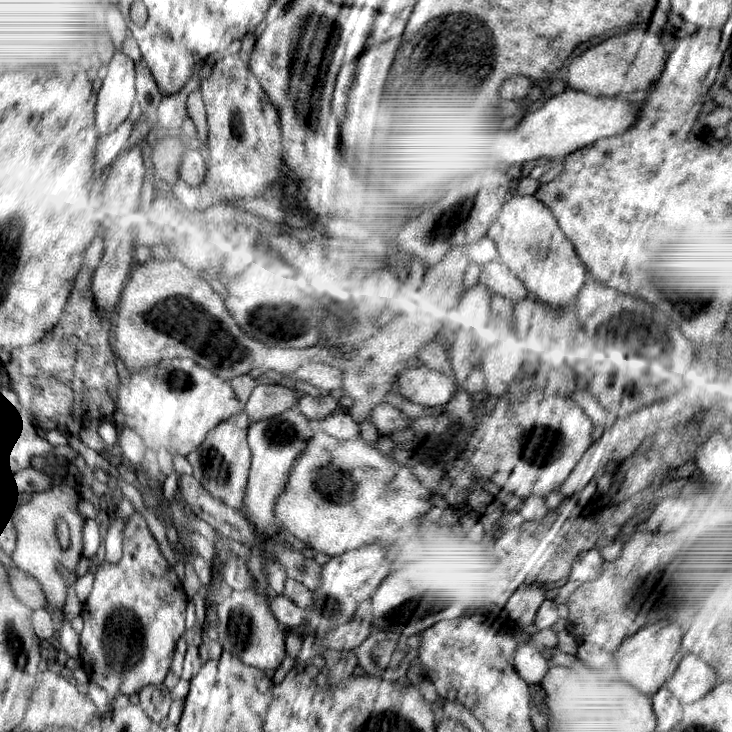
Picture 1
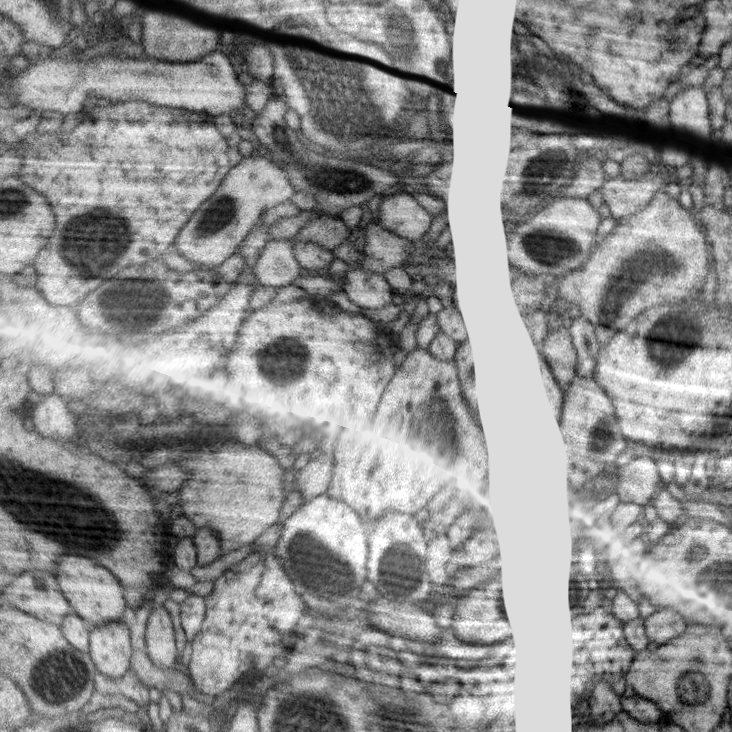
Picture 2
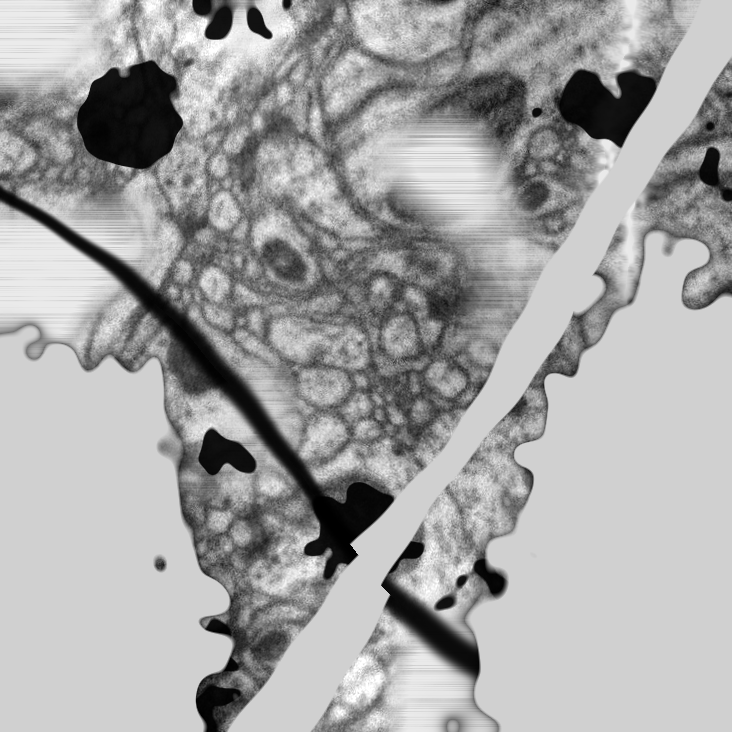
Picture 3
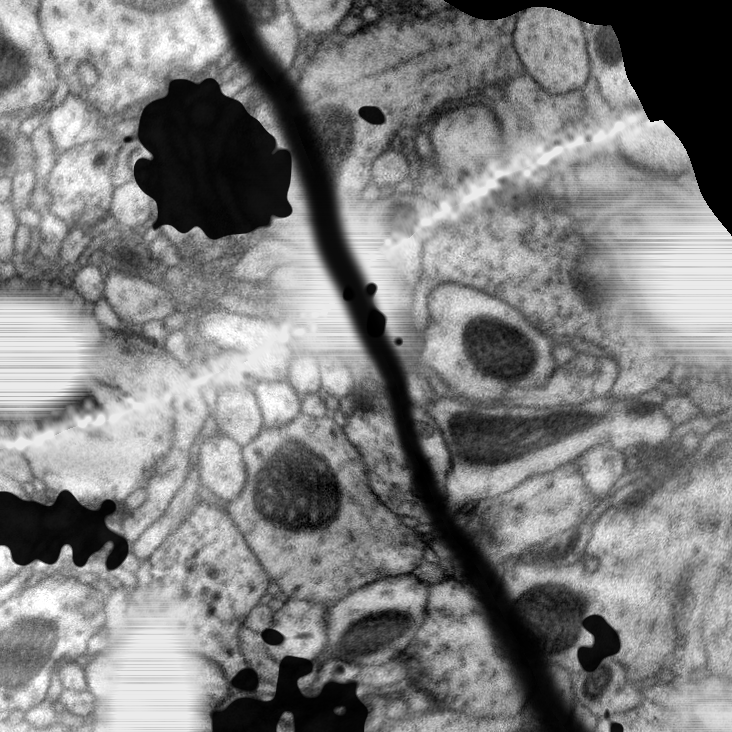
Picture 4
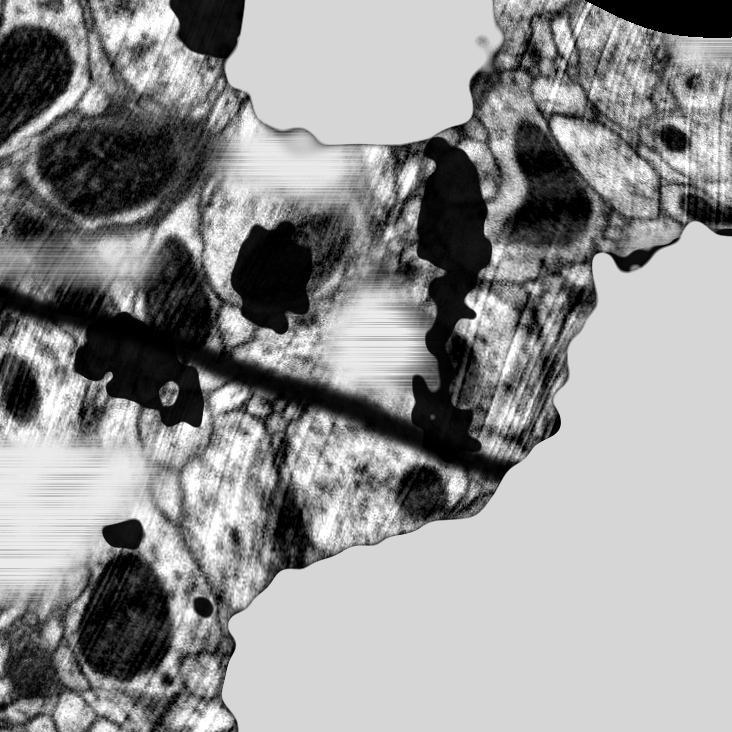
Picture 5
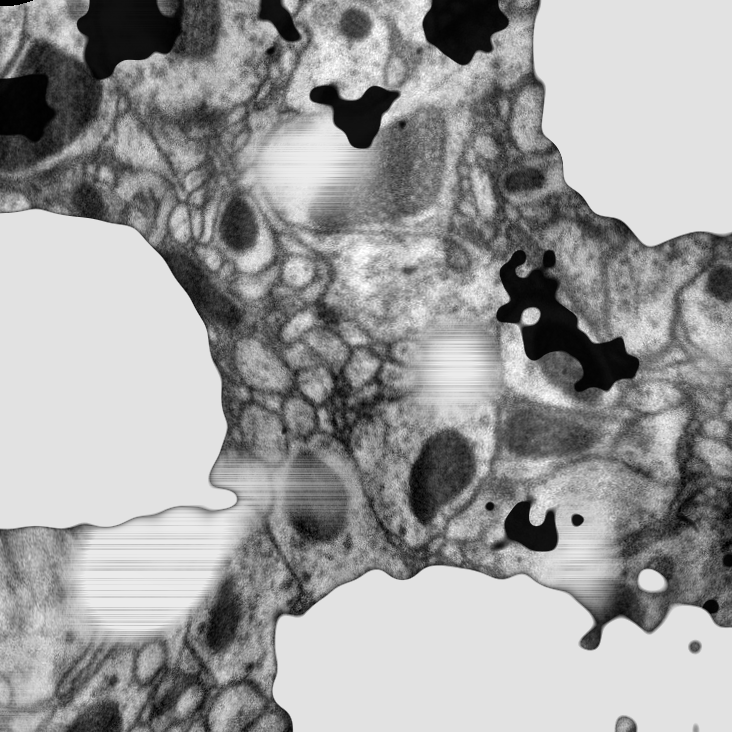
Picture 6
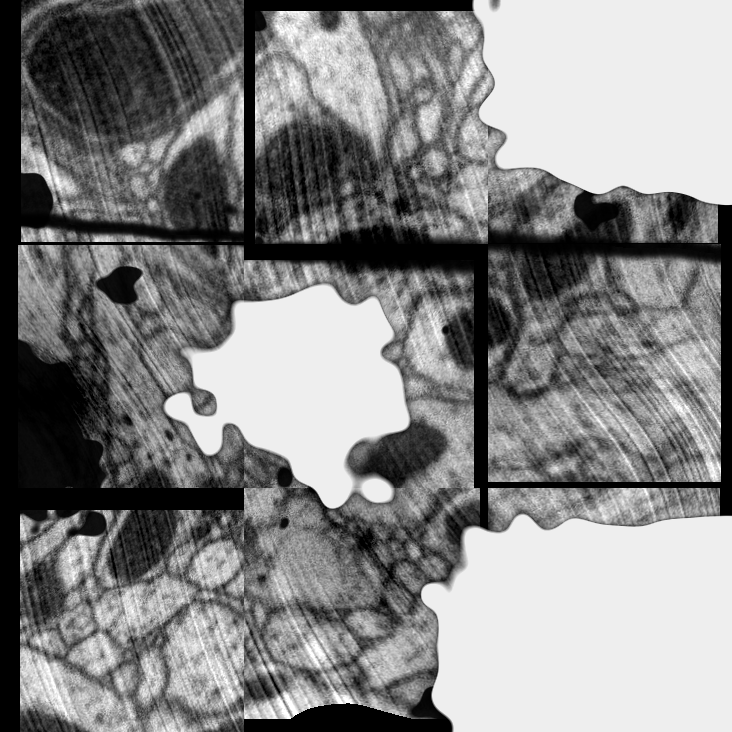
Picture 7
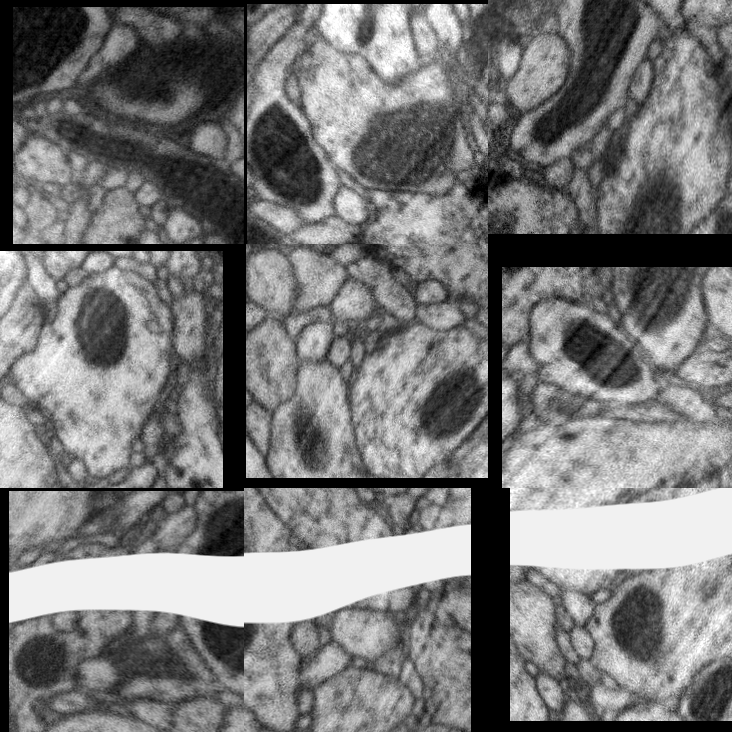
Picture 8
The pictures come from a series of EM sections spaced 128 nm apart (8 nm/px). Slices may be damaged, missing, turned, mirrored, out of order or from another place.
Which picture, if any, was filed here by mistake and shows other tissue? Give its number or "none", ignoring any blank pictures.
none

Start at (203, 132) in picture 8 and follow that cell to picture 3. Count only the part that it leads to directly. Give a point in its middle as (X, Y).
(223, 212)

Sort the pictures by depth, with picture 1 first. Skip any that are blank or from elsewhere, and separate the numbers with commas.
1, 2, 3, 4, 6, 8, 5, 7

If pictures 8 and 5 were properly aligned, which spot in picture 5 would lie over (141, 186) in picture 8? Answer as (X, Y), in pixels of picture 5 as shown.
(36, 279)

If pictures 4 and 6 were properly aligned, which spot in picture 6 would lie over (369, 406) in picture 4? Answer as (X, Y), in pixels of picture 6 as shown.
(376, 418)

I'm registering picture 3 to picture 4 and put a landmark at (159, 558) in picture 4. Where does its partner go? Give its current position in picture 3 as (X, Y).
(245, 532)

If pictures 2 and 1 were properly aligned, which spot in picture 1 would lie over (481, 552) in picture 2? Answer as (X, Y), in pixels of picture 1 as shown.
(254, 589)

